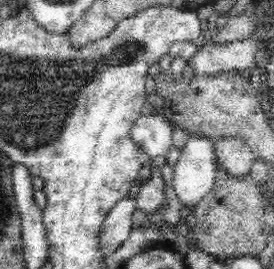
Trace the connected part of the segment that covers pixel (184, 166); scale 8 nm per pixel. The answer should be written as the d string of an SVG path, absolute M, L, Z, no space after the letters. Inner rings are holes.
M190 133L190 139L182 147L180 159L174 167L174 189L184 207L194 209L216 183L218 157L214 153L214 141L202 135Z

